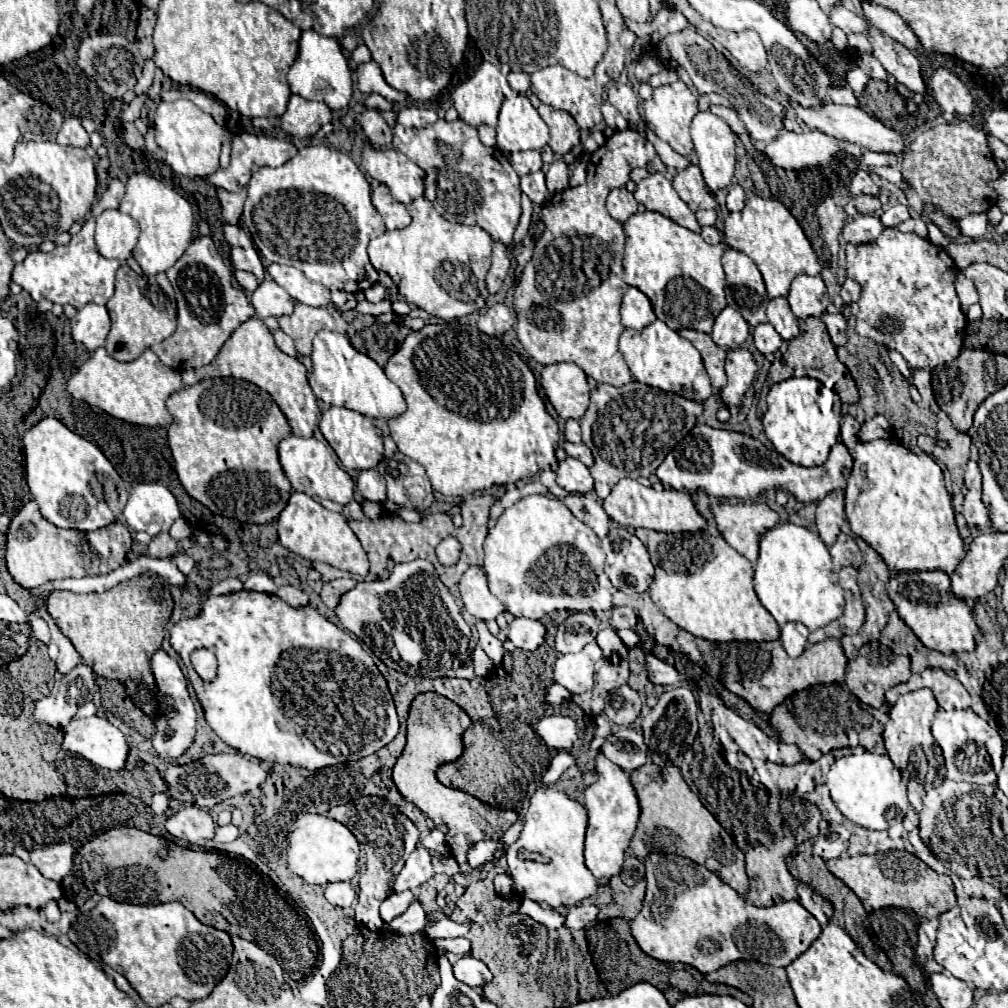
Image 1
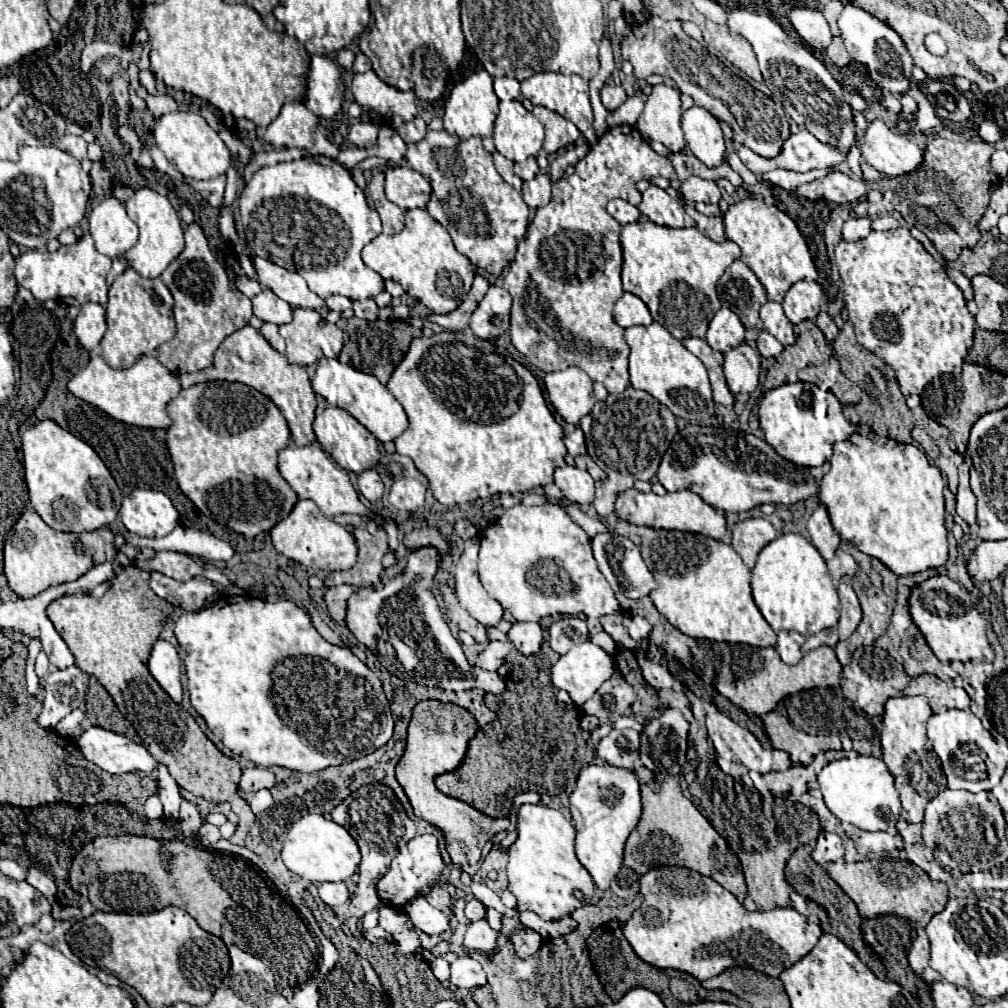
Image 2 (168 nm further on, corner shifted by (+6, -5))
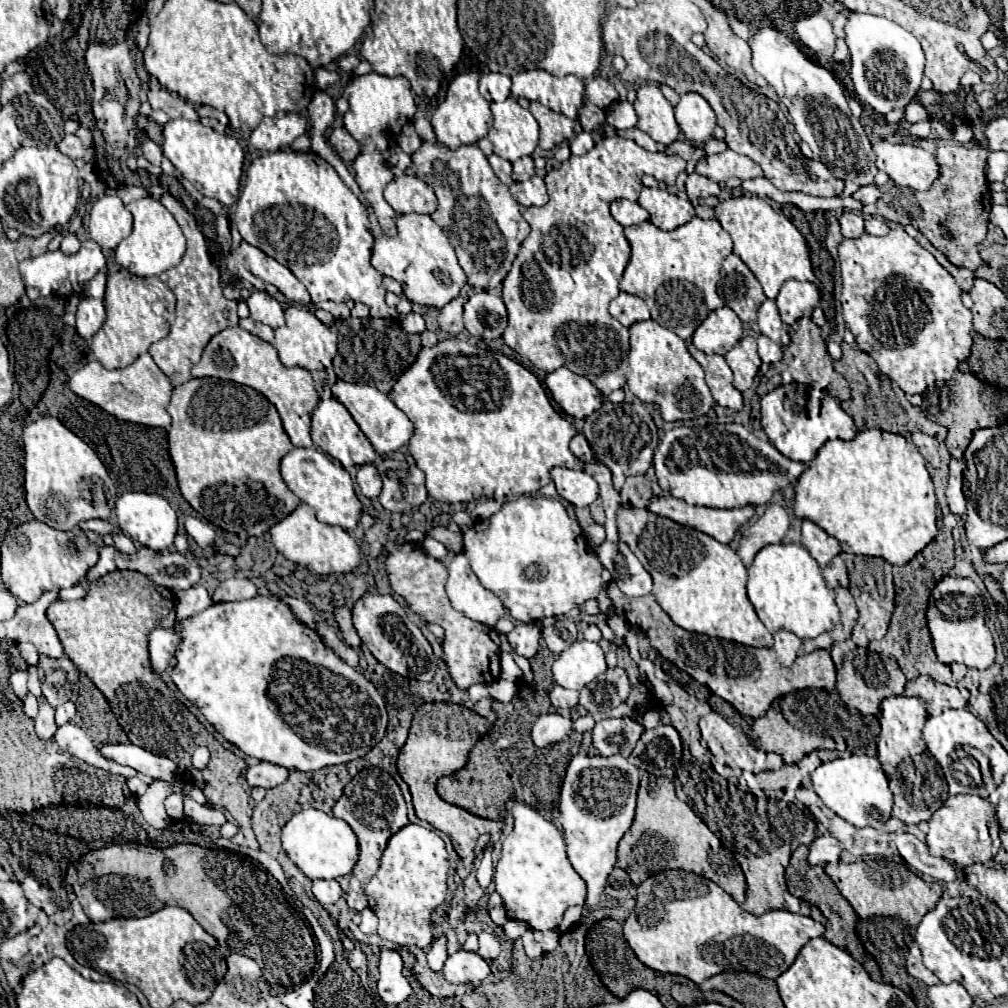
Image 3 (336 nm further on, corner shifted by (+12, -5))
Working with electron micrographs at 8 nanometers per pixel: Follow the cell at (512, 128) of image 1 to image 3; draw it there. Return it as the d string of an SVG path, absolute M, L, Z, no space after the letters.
M514 98L492 104L494 124L488 140L494 144L494 154L510 162L528 156L538 146L538 122Z

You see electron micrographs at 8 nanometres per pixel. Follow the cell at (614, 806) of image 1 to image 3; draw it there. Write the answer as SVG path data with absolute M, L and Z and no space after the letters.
M576 754L568 768L560 790L560 824L566 840L566 854L574 870L588 886L588 896L582 906L576 906L564 916L560 930L578 922L580 914L588 908L596 908L604 894L604 884L616 864L616 846L624 832L632 826L636 792L640 772L624 756L584 756Z

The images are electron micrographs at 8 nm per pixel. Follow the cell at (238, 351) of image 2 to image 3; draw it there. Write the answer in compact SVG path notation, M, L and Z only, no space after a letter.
M240 326L226 328L218 334L214 334L204 348L202 360L192 368L194 378L204 378L204 376L214 376L222 380L232 380L238 384L246 384L254 388L256 392L262 392L278 410L284 430L290 436L294 446L308 448L312 446L310 440L310 416L318 404L318 392L314 388L312 376L304 368L286 368L278 360L278 352L272 344L264 342L262 338L256 338L254 334L248 334Z

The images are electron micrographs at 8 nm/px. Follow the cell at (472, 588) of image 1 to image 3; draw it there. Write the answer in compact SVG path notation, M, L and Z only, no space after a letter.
M462 552L454 556L448 572L446 592L456 610L486 626L494 626L498 618L506 616L506 608L500 598L478 582L476 574L470 570L468 558Z

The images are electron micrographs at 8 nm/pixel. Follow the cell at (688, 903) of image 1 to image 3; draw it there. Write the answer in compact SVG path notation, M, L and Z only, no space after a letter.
M666 870L650 876L646 882L638 886L636 906L624 922L624 938L628 940L638 960L644 962L648 968L662 974L686 976L692 982L702 984L704 980L720 972L752 972L776 980L782 972L786 972L792 966L800 948L808 940L822 936L820 928L822 926L818 926L816 920L792 914L788 910L770 910L762 916L754 916L742 910L734 902L734 898L712 880L698 876L694 872Z

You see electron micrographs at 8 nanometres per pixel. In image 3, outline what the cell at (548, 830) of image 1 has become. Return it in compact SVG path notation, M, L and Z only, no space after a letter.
M516 804L512 808L514 830L502 844L502 856L494 868L496 892L502 896L506 916L526 922L534 930L554 930L566 908L584 904L586 886L566 856L564 836L534 808Z

